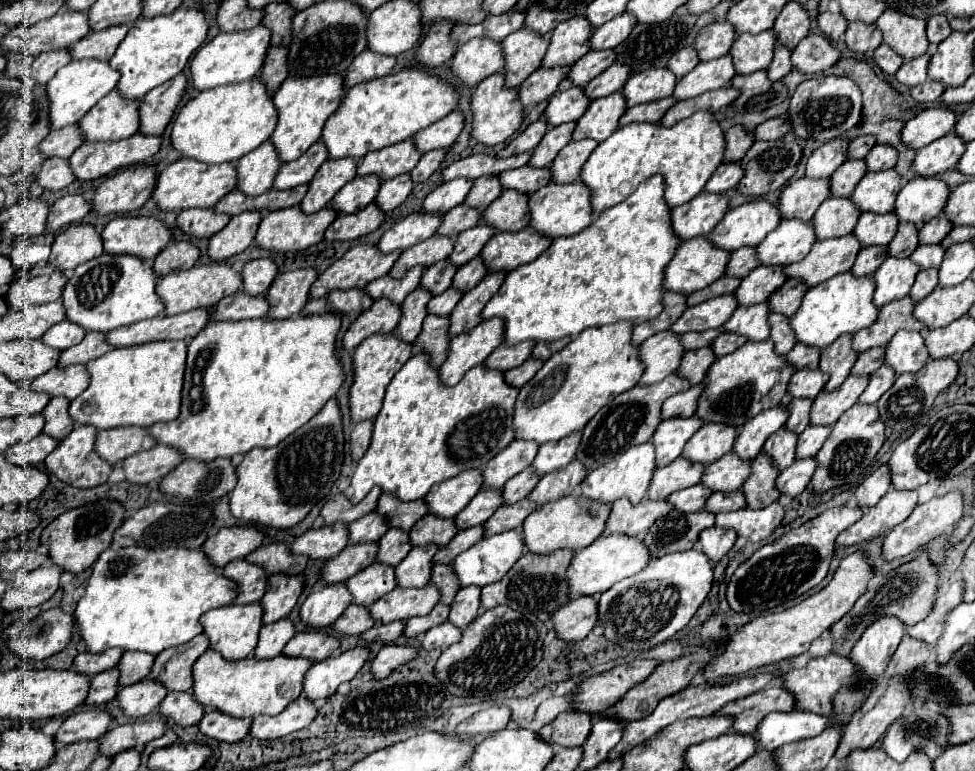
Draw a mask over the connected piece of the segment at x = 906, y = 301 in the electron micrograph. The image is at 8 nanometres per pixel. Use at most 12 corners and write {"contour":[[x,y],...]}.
{"contour":[[896,299],[874,325],[854,335],[854,349],[886,345],[900,329],[924,331],[916,301]]}

